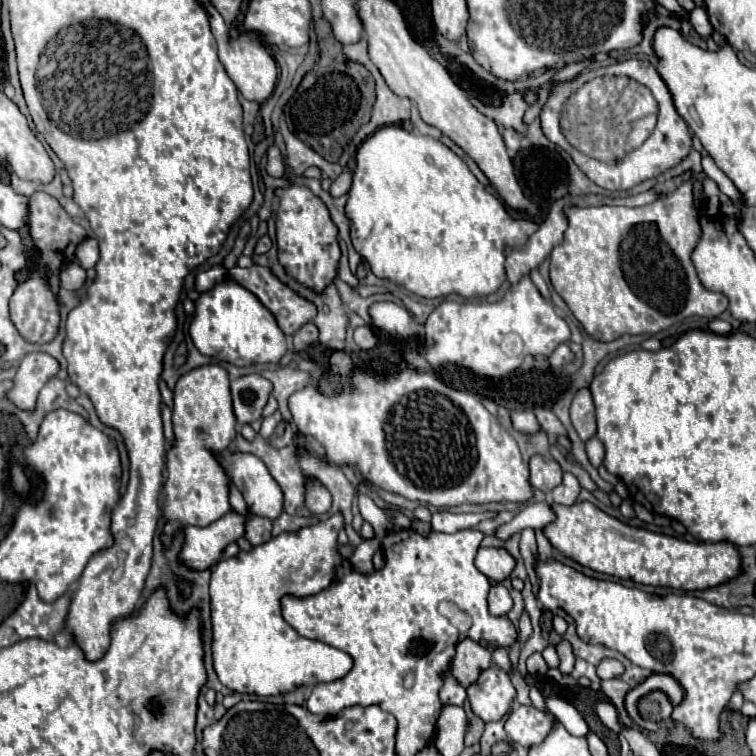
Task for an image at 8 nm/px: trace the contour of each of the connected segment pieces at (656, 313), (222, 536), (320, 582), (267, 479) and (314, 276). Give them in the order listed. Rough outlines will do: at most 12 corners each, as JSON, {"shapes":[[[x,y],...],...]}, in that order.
{"shapes":[[[691,182],[647,206],[569,208],[551,284],[611,342],[727,296],[693,266]],[[229,512],[205,528],[187,526],[181,560],[205,570],[243,536]],[[341,514],[211,568],[213,668],[279,696],[353,658],[297,634],[281,598],[329,588]],[[229,450],[219,462],[251,514],[281,516],[283,490],[257,456]],[[307,186],[277,210],[279,262],[323,290],[337,276],[337,228]]]}

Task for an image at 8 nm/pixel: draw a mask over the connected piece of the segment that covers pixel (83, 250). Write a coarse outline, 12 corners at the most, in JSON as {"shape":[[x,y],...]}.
{"shape":[[85,238],[75,256],[83,268],[93,268],[99,260],[95,238]]}

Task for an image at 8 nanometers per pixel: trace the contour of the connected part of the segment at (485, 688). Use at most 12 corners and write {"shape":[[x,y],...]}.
{"shape":[[491,666],[467,688],[471,710],[497,722],[511,710],[515,688]]}

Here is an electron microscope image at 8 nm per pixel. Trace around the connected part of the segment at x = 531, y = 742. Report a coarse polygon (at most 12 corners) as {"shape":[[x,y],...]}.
{"shape":[[517,704],[505,732],[511,742],[535,746],[555,716]]}

